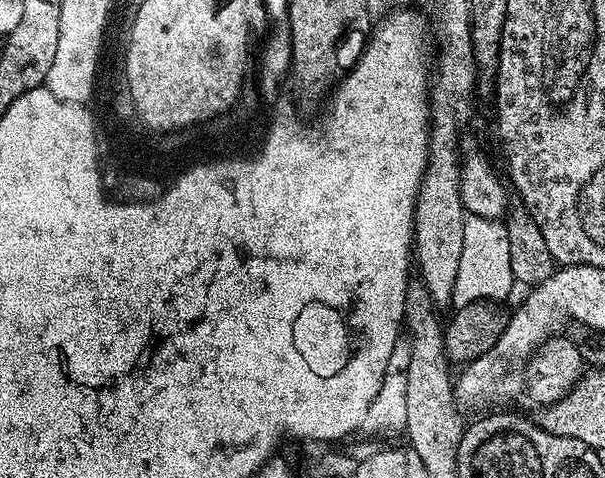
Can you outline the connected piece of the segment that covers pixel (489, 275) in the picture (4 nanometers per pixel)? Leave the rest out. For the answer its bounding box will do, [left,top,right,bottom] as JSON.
[451,216,515,306]

